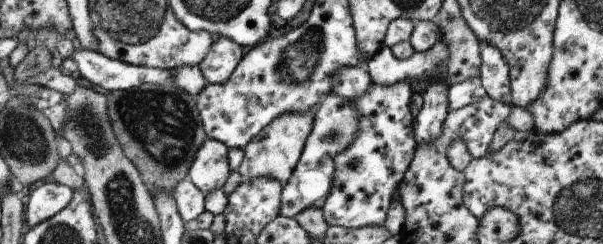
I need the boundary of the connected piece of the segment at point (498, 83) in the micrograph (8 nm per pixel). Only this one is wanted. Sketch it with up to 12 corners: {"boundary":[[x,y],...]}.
{"boundary":[[478,41],[479,81],[493,101],[513,107],[507,62]]}

